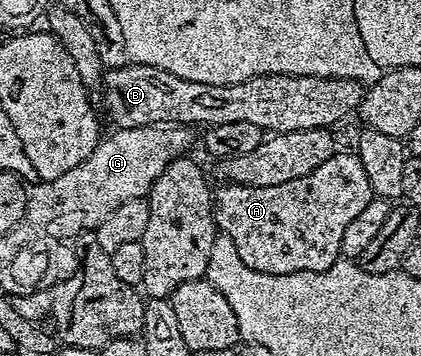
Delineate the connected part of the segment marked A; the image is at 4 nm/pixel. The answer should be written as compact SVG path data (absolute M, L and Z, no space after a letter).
M337 152L326 164L318 164L310 176L286 180L286 184L273 186L243 186L220 184L214 190L214 213L219 233L228 234L242 256L242 264L267 274L293 274L294 272L326 272L335 262L341 261L342 232L354 221L354 216L366 208L373 198L366 168L354 152Z

